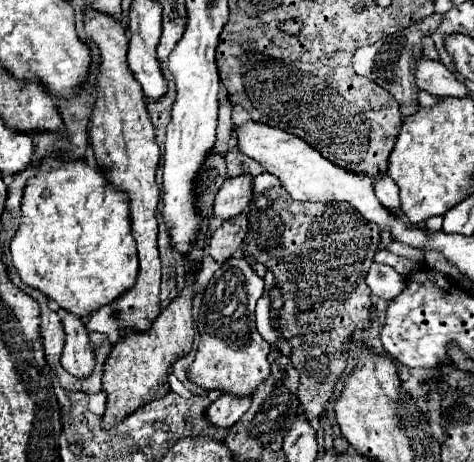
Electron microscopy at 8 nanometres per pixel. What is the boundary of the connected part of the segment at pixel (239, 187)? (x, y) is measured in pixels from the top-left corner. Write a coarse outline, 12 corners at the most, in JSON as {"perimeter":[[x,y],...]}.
{"perimeter":[[252,176],[228,178],[214,198],[214,216],[228,220],[248,208]]}

